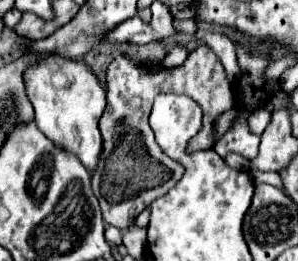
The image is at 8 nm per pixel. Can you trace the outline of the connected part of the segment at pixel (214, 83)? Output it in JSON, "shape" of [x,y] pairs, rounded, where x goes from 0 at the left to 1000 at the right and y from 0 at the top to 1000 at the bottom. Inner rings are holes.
{"shape":[[[701,176],[654,184],[628,230],[594,261],[493,268],[453,253],[419,215],[386,222],[359,261],[359,421],[339,452],[346,598],[312,659],[312,736],[339,782],[346,843],[406,889],[426,889],[453,835],[520,759],[540,759],[587,713],[581,613],[513,536],[513,498],[493,467],[513,383],[540,352],[621,360],[648,375],[681,421],[681,513],[641,529],[634,582],[715,567],[715,460],[789,398],[782,330],[755,291],[755,261]]]}

